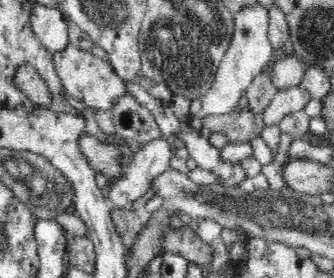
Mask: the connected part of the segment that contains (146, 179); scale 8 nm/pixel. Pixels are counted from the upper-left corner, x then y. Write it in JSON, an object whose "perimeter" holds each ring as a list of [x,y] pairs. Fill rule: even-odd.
{"perimeter":[[[163,135],[142,145],[143,148],[128,160],[123,176],[109,183],[106,197],[111,207],[133,210],[134,200],[147,194],[153,180],[170,168],[171,157],[177,153]]]}

